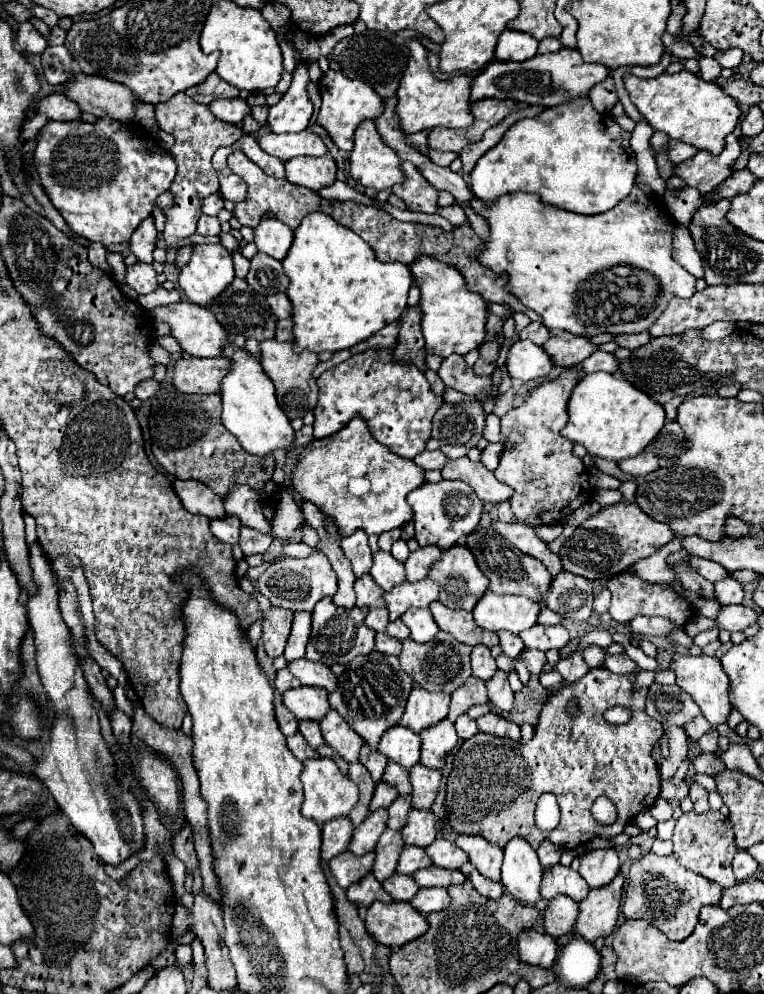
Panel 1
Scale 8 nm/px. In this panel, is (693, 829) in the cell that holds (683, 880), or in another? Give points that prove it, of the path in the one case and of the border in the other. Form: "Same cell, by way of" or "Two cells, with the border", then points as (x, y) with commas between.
Two cells, with the border (673, 854), (677, 862), (685, 870), (690, 870), (692, 873), (696, 873), (696, 875), (702, 875), (702, 877), (718, 883), (723, 889)

